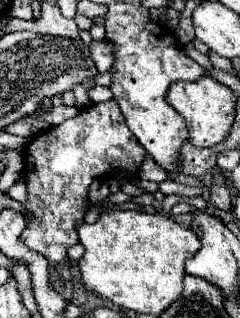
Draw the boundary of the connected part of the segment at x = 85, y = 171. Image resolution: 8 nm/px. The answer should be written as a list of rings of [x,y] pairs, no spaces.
[[[115,99],[89,105],[81,109],[77,117],[67,119],[35,137],[37,139],[31,139],[29,143],[23,171],[27,177],[27,199],[23,201],[27,227],[21,233],[21,241],[29,249],[41,253],[49,265],[55,267],[67,259],[67,249],[79,243],[75,227],[83,223],[89,209],[87,191],[91,181],[115,169],[131,167],[135,173],[145,159],[145,149],[129,131]]]

